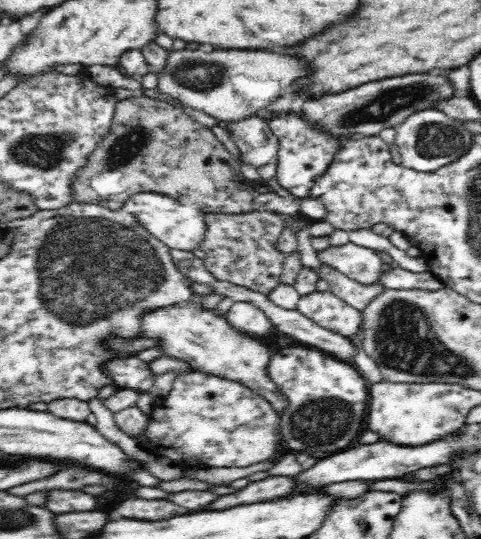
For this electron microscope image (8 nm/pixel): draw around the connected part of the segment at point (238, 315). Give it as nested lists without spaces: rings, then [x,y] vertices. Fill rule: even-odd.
[[[235,301],[225,317],[229,324],[245,335],[263,336],[271,330],[269,317],[251,302]]]

